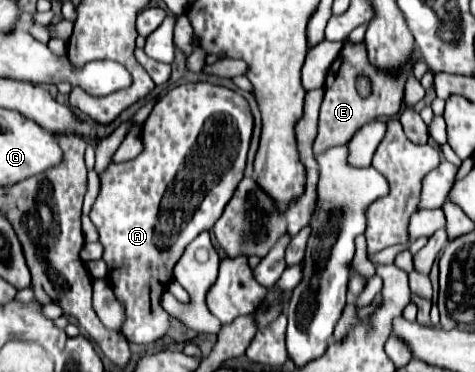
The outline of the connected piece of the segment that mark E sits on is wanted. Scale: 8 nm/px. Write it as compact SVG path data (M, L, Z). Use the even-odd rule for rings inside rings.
M346 38L344 46L340 50L340 56L334 60L334 64L330 66L328 76L326 76L324 100L322 100L322 106L320 106L320 122L318 122L318 136L316 136L316 142L314 142L314 152L326 152L328 148L348 144L350 138L354 136L354 132L370 120L376 120L376 118L382 118L382 116L384 118L396 116L402 108L406 80L408 80L412 64L416 60L418 60L418 56L414 54L402 68L398 68L394 72L380 70L368 60L368 52L366 52L364 42L352 44ZM360 74L364 74L372 80L372 94L368 98L362 98L356 92L356 76L360 76Z

